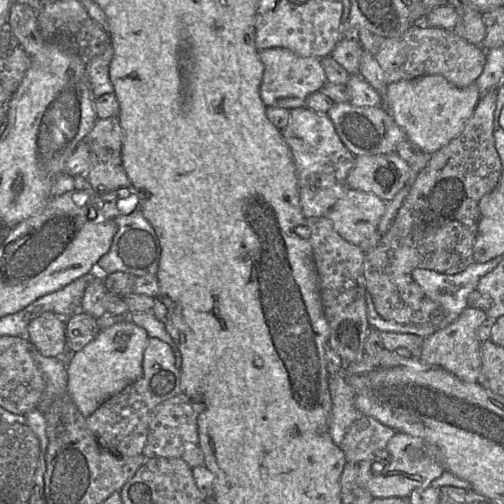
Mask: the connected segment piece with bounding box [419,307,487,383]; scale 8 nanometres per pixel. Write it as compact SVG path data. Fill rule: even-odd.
M467 307L448 326L434 332L424 339L421 355L423 362L439 366L457 378L468 383L478 383L481 372L481 341L477 331L487 319L486 313L478 308Z

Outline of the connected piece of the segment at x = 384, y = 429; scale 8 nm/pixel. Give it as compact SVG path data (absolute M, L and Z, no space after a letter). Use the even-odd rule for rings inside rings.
M363 415L351 424L338 447L349 463L384 463L389 456L387 444L396 433L375 418Z

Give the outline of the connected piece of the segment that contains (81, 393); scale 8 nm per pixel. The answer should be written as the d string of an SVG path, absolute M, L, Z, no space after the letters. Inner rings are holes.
M124 320L113 324L99 333L81 351L71 353L67 362L67 393L84 417L92 415L108 398L122 391L142 376L143 355L148 342L148 334L144 328Z

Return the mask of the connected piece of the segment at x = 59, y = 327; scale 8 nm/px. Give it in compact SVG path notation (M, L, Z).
M44 312L27 327L27 338L45 357L62 357L67 352L66 319L53 312Z

